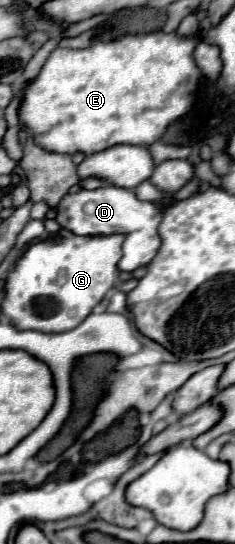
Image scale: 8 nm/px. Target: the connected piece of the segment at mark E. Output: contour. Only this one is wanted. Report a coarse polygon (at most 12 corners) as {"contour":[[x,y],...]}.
{"contour":[[198,37],[56,49],[20,123],[54,153],[148,147],[192,109]]}

